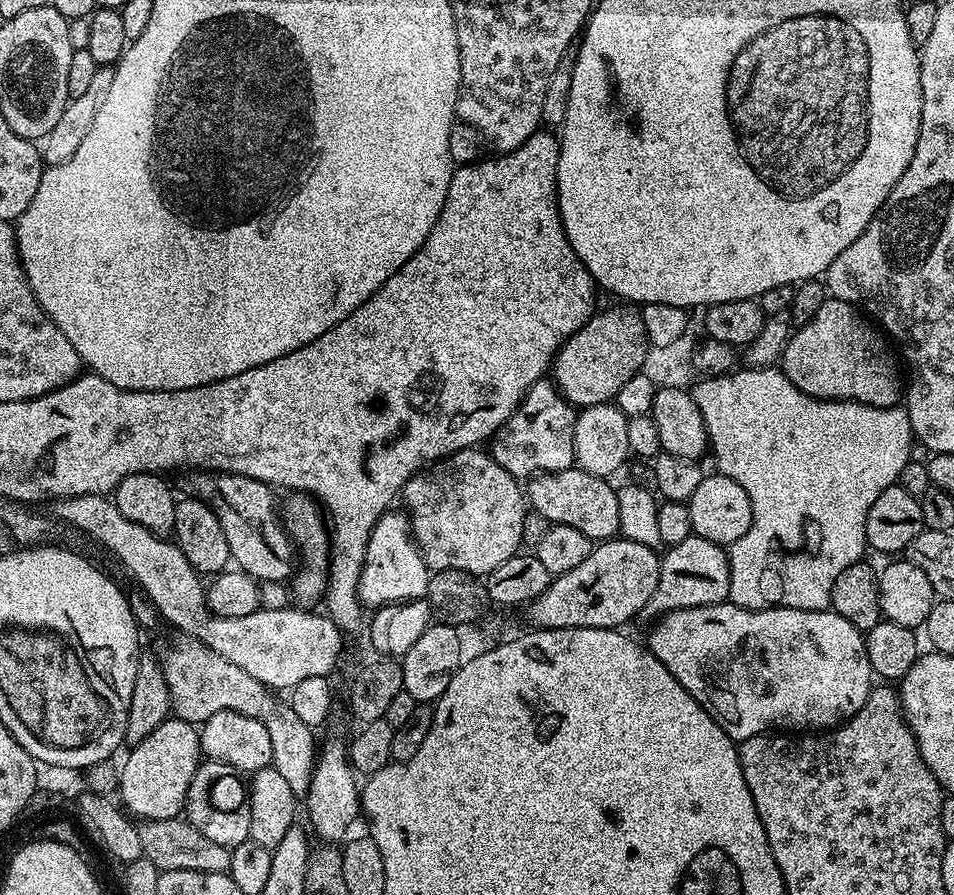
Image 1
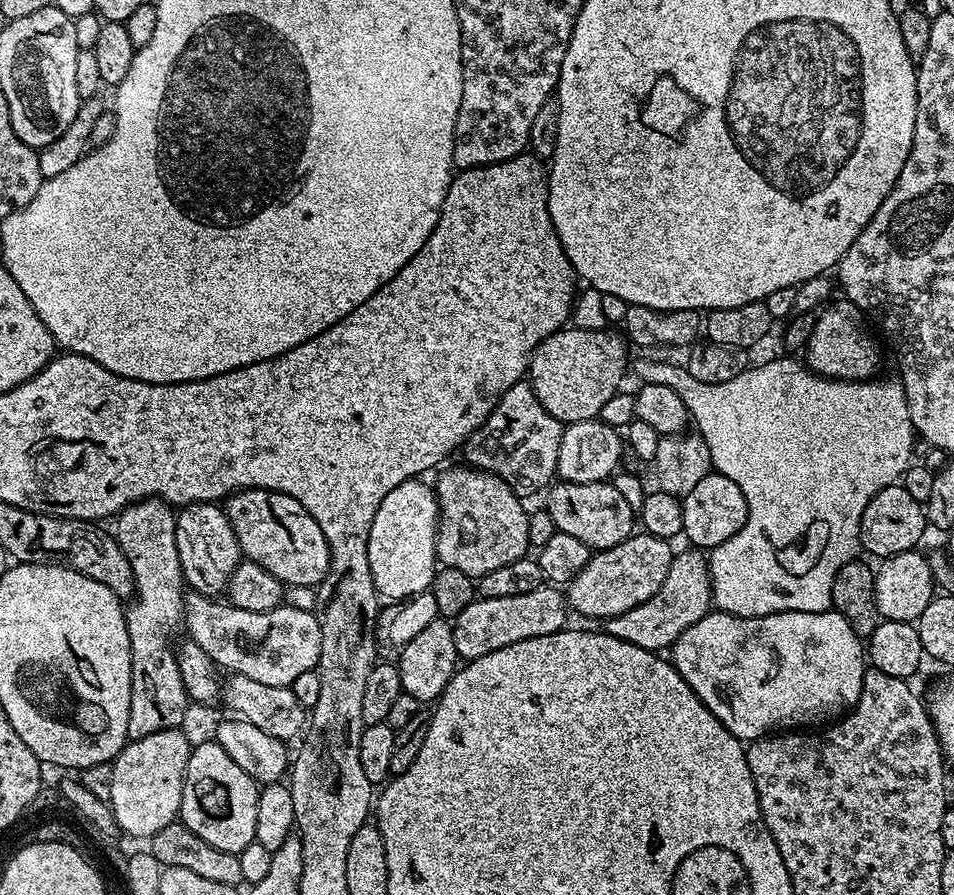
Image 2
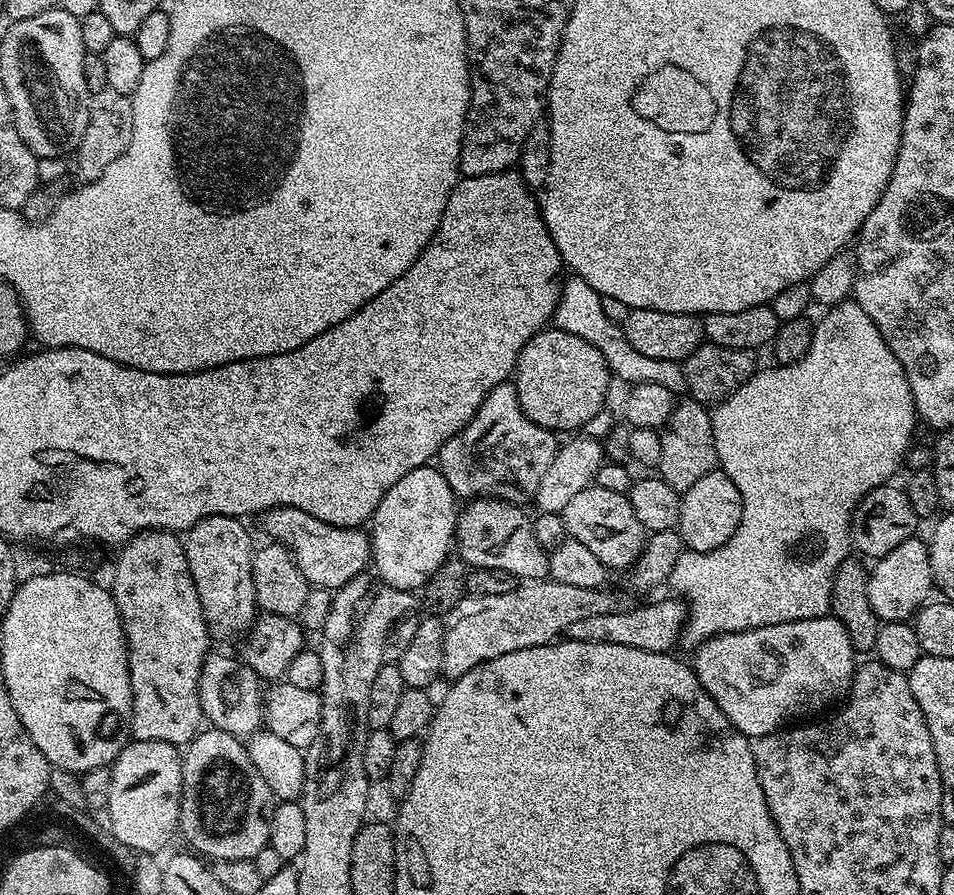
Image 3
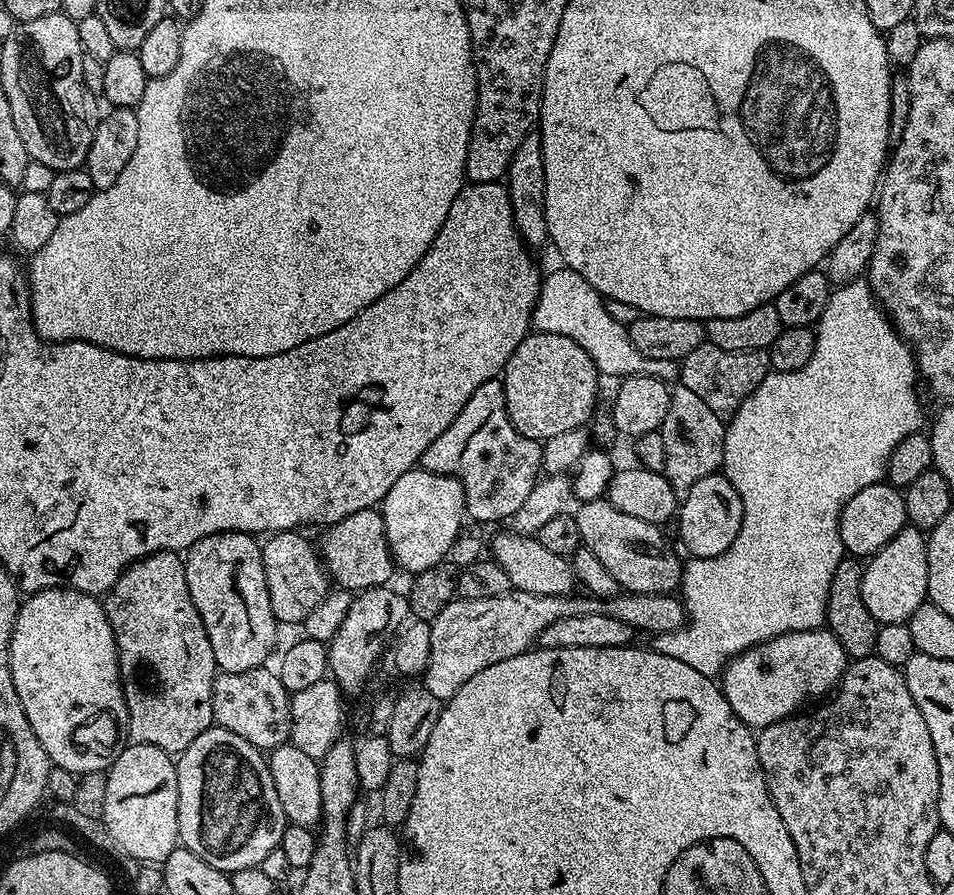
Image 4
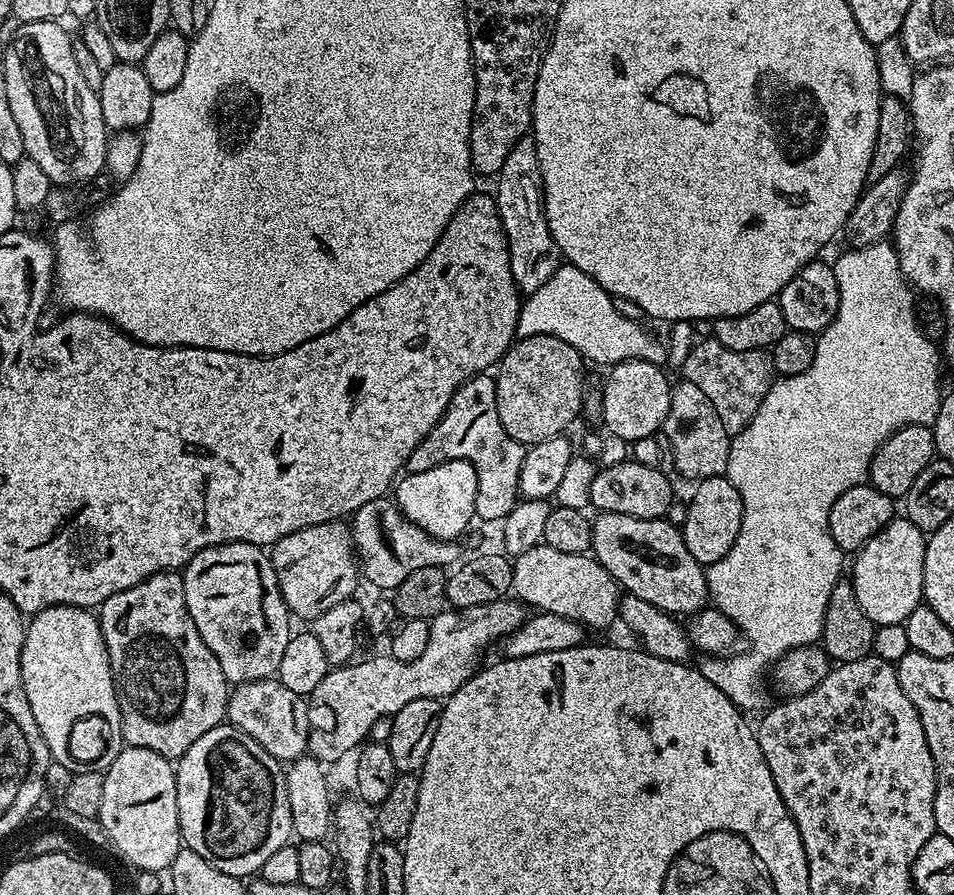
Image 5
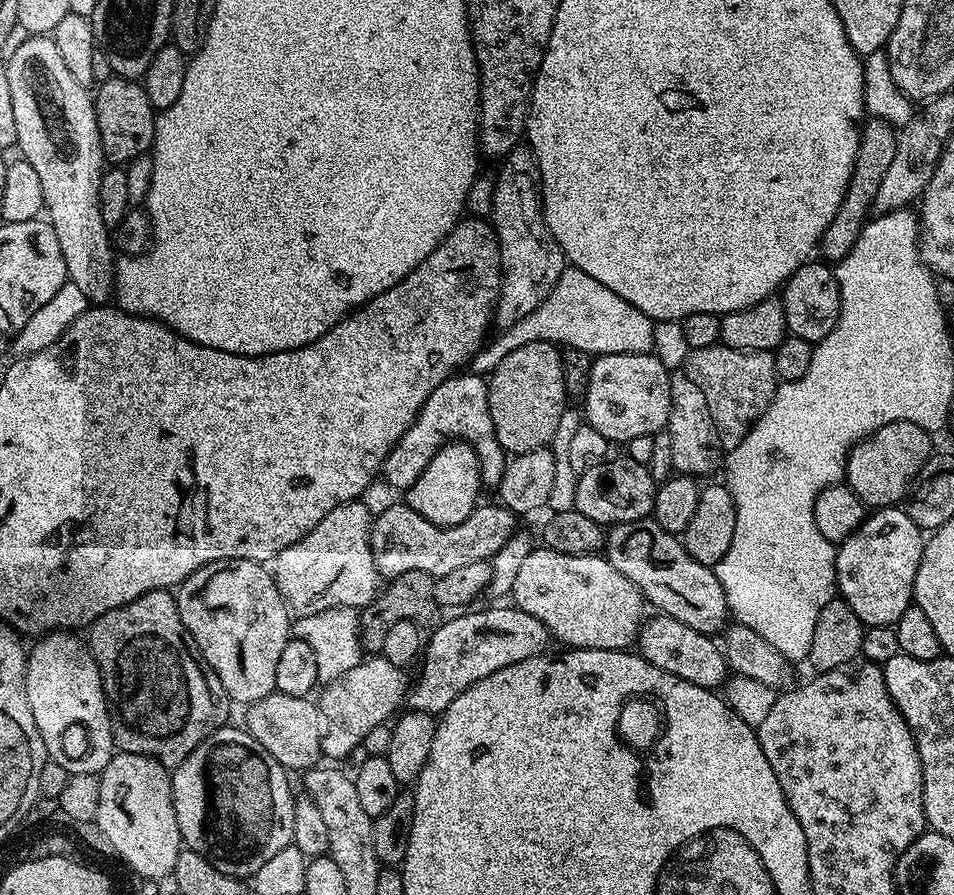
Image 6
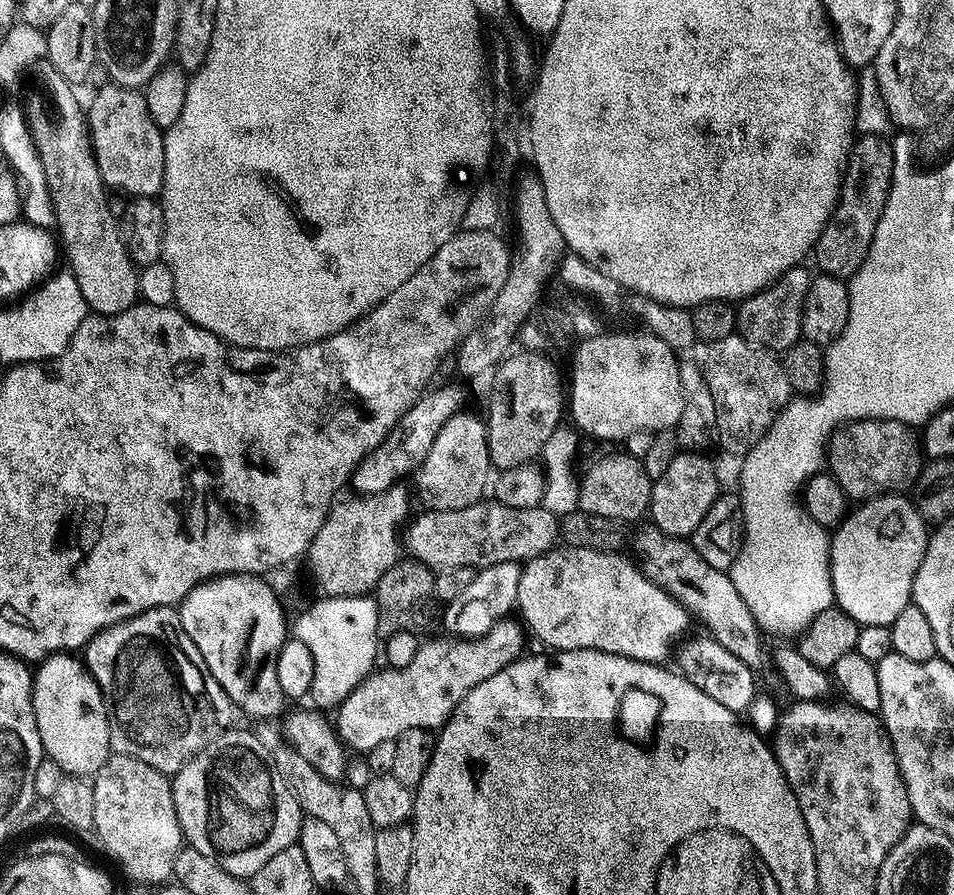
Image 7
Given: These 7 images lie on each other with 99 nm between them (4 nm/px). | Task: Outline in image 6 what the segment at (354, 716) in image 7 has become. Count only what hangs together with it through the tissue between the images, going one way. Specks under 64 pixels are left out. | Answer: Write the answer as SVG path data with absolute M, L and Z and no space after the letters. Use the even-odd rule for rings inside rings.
M488 608L485 612L456 614L453 620L445 619L440 629L426 640L426 647L419 661L420 677L414 680L406 697L409 709L429 714L442 714L474 682L490 678L494 670L514 666L526 658L541 656L549 651L551 636L546 625L526 610L509 608Z

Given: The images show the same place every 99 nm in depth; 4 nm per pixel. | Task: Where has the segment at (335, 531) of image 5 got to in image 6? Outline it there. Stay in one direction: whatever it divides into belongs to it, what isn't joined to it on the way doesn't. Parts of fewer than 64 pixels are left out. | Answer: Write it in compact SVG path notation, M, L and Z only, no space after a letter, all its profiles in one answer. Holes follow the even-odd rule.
M351 500L348 504L340 504L310 534L306 534L298 542L286 546L274 561L274 575L276 585L291 611L297 617L318 614L322 610L331 608L354 608L364 610L382 588L380 567L376 564L376 554L372 549L372 521L373 513L368 513L368 508L360 500Z

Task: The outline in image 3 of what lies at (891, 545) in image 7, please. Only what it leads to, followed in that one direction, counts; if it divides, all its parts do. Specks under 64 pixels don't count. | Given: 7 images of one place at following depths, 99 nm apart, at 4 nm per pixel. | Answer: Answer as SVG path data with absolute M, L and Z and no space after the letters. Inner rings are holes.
M913 538L894 546L890 554L879 557L871 565L868 573L868 597L874 614L882 622L890 620L907 621L915 617L922 605L929 599L928 591L933 591L932 567L928 557L928 544Z

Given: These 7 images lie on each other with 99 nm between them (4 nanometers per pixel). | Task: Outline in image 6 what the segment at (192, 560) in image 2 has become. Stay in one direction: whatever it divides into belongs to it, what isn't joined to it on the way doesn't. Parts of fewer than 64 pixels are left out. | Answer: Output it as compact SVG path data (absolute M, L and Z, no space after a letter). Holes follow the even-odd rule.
M219 560L202 566L179 585L175 593L180 617L206 662L218 674L229 701L247 706L276 691L278 658L290 639L290 609L276 585L275 575L259 560Z

